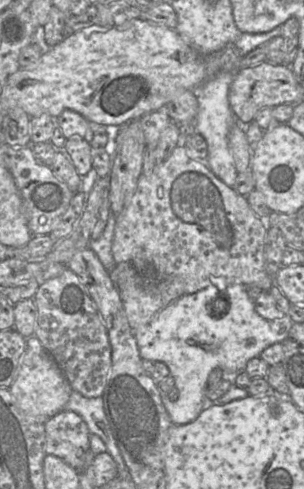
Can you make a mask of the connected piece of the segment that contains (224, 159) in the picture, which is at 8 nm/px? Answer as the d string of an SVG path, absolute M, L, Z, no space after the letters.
M223 71L195 90L195 96L198 101L198 114L195 119L196 133L205 139L208 147L208 156L205 163L229 187L234 186L238 174L228 144L228 134L231 127L239 123L230 108L228 99L229 88L233 78L234 72Z

